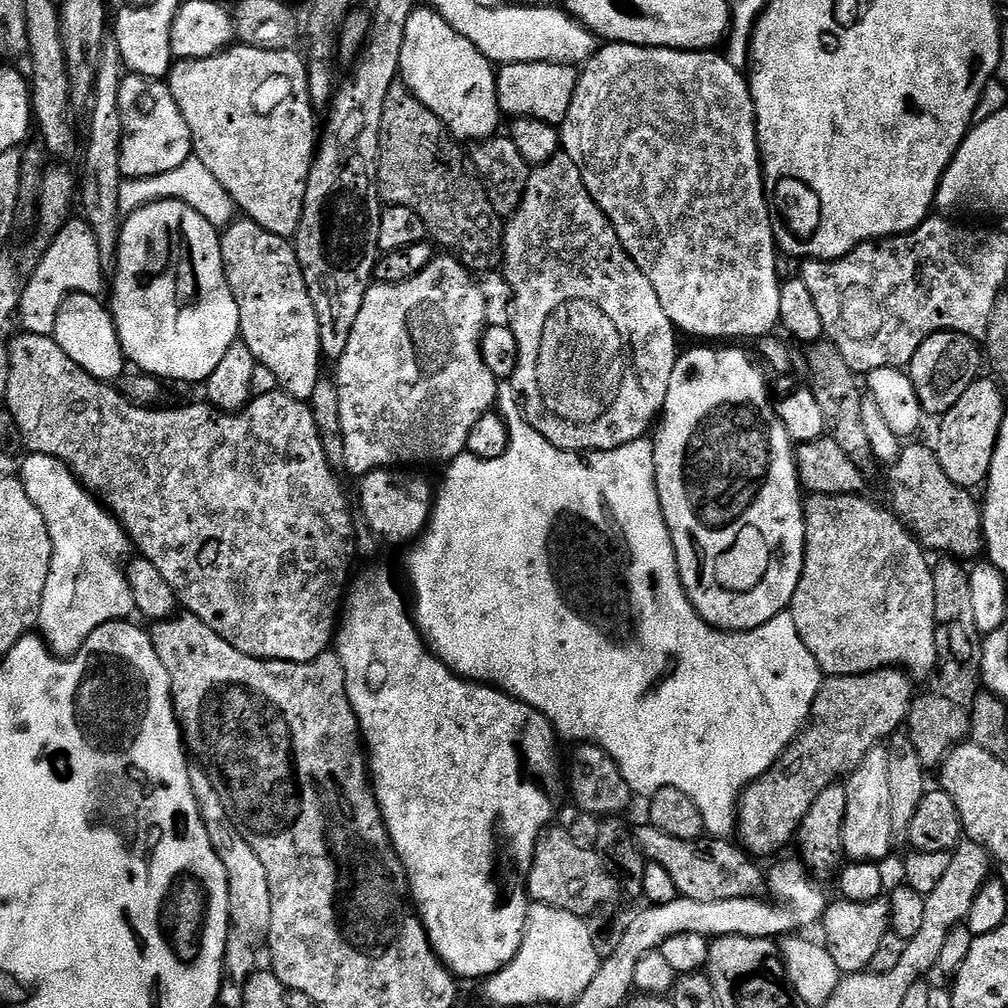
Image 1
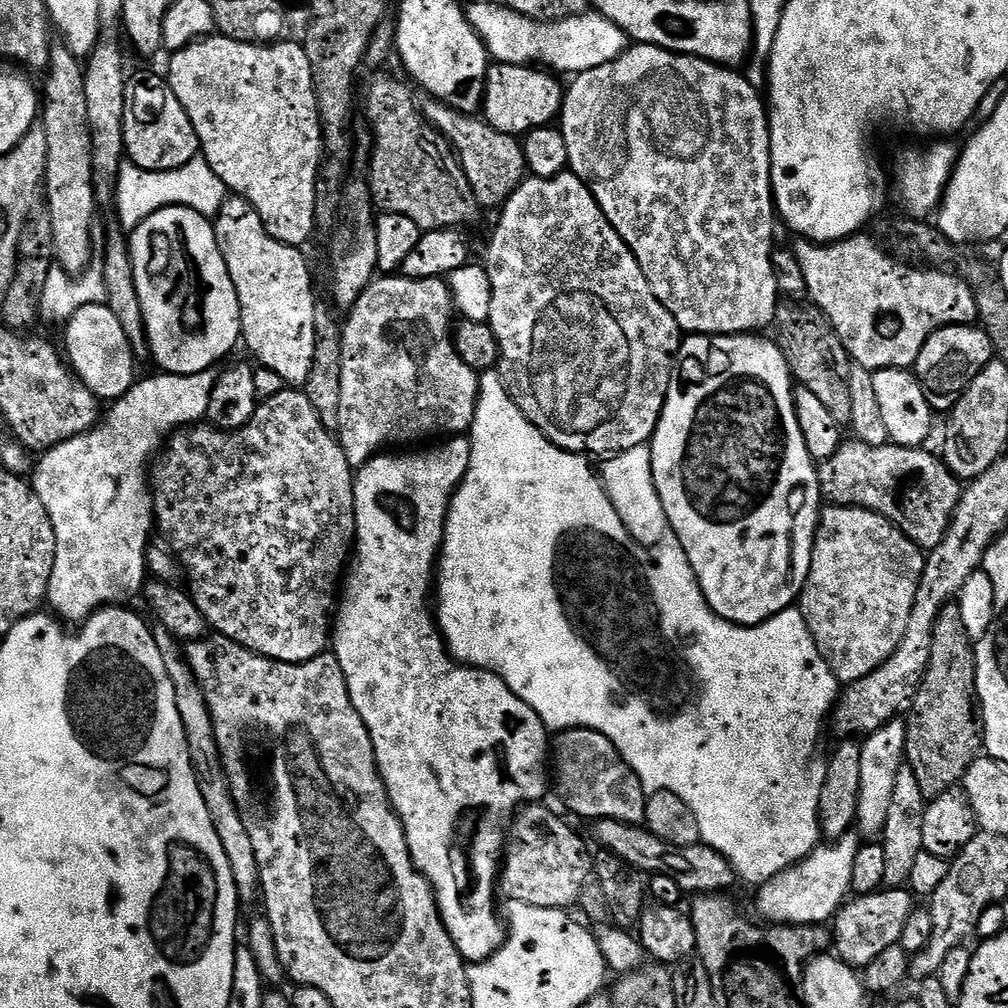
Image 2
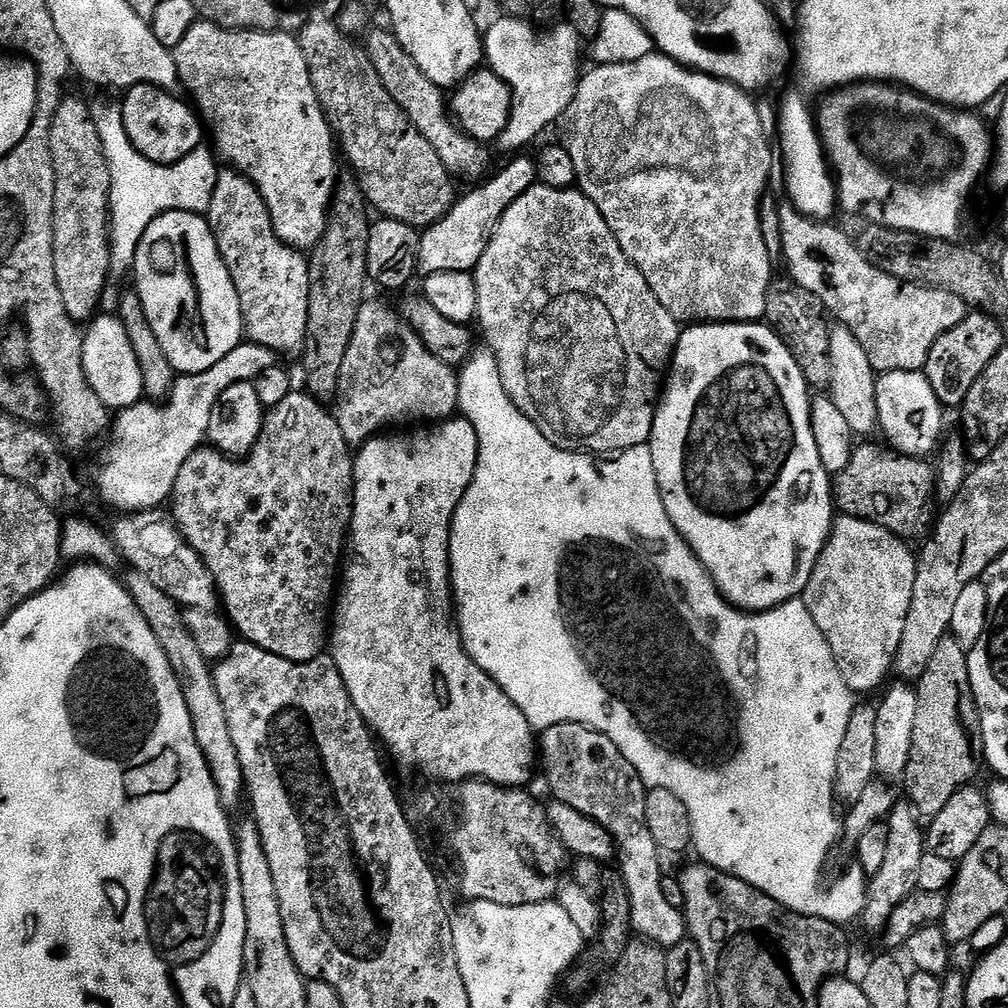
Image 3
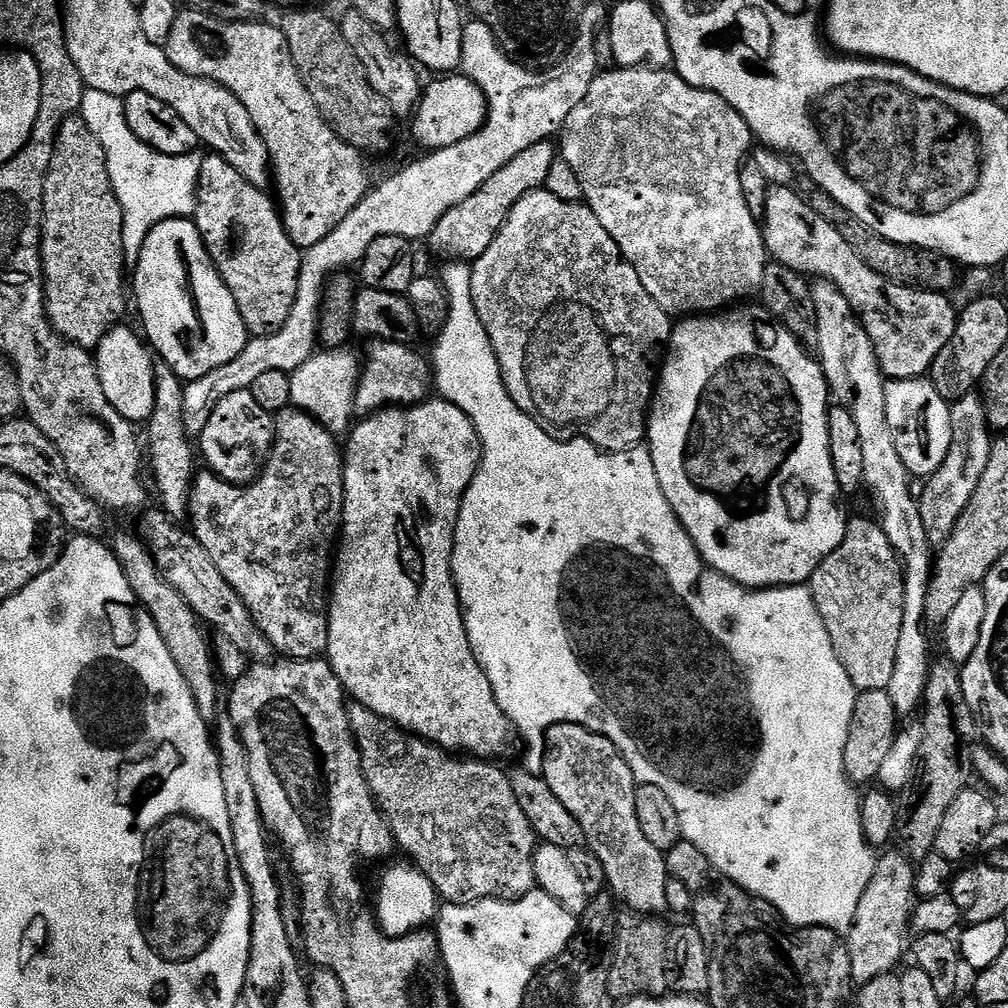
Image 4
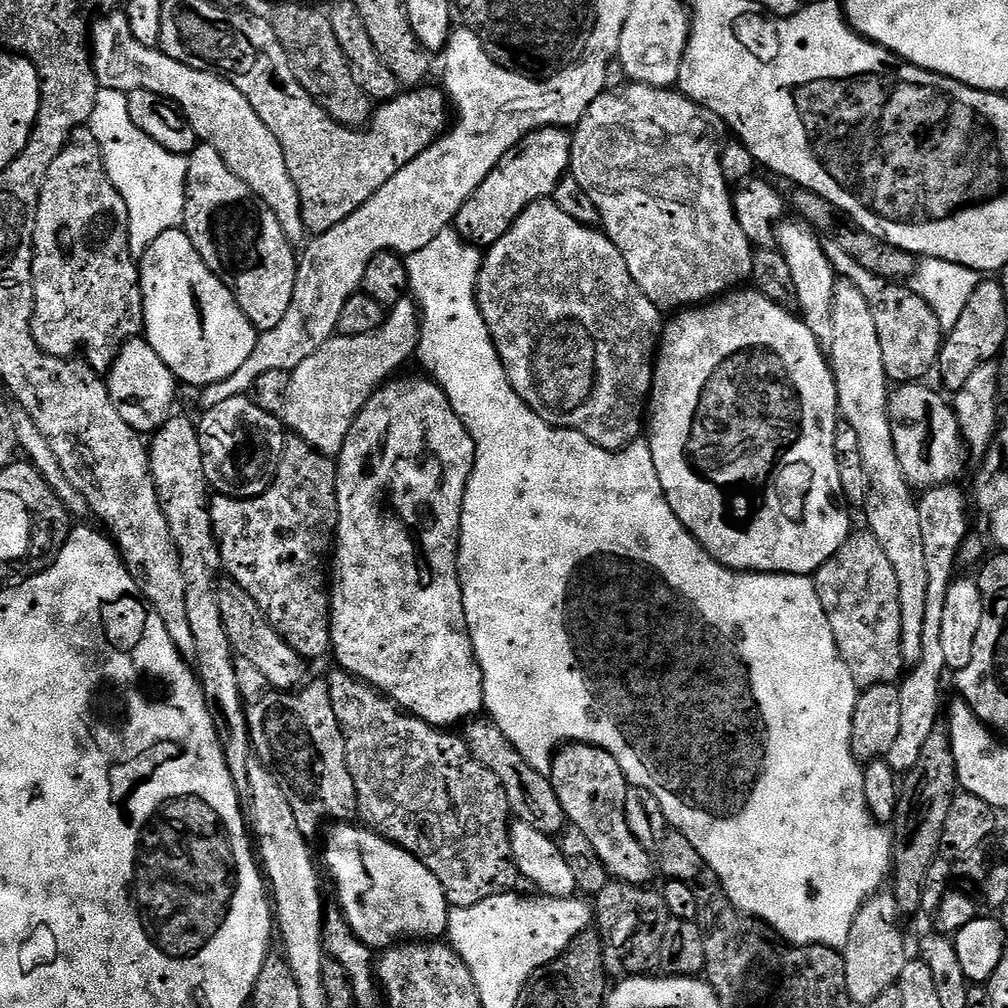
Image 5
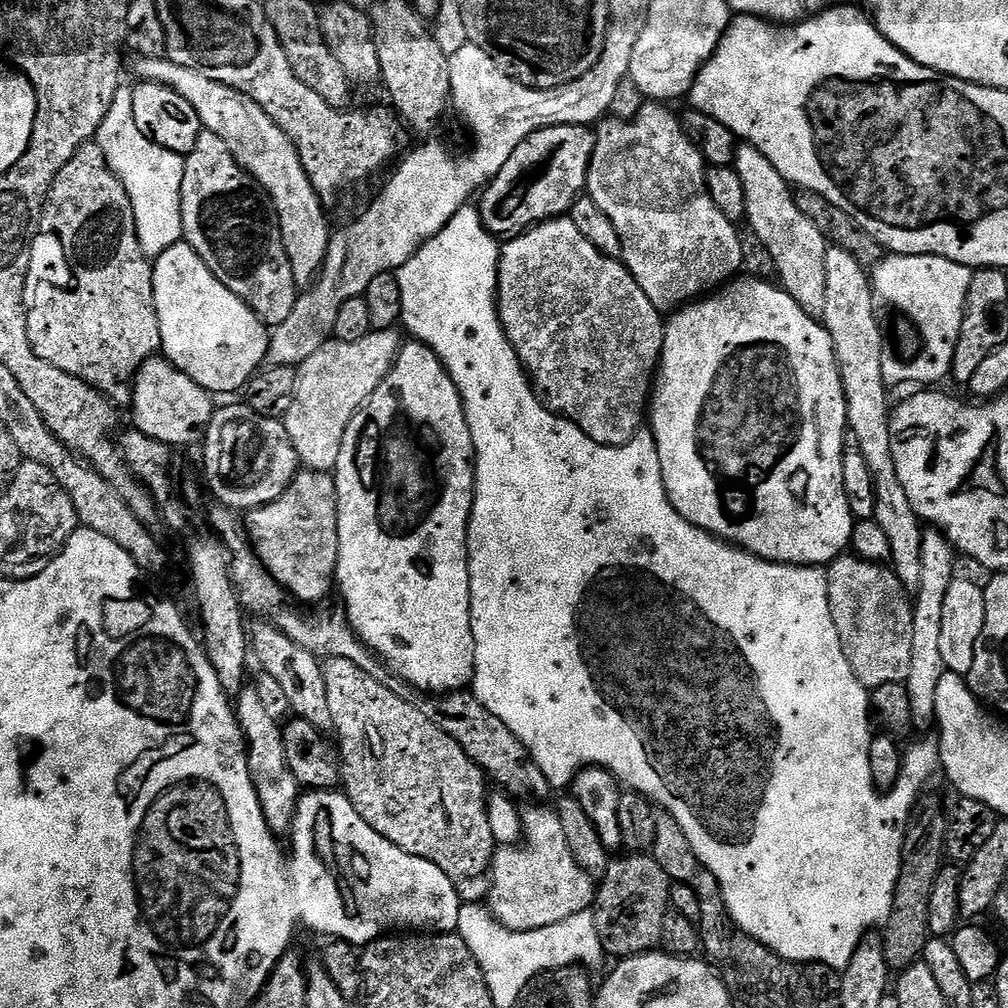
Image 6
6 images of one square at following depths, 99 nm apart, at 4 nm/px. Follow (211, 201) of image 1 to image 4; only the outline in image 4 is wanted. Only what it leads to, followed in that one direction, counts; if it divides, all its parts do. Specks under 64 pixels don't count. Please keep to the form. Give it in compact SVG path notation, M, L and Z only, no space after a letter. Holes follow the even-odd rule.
M88 88L82 98L78 115L86 122L86 126L90 126L90 130L94 130L94 138L102 142L112 189L124 215L122 226L124 263L134 266L138 262L150 230L154 230L156 224L161 224L163 220L188 218L195 213L201 157L196 154L167 156L146 146L146 142L142 142L138 134L130 130L126 122L124 101L114 94L105 94L102 90Z

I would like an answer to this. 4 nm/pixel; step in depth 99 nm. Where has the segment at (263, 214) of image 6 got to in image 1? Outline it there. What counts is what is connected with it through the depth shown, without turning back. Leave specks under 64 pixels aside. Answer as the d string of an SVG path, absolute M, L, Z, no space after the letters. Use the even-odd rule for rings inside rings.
M236 218L223 229L220 249L224 259L224 273L240 311L239 339L243 340L246 346L250 346L257 364L266 366L274 373L276 383L283 391L296 400L311 401L314 386L322 378L318 314L314 314L314 302L310 302L295 247L285 237L270 234L270 230L258 226L252 220Z

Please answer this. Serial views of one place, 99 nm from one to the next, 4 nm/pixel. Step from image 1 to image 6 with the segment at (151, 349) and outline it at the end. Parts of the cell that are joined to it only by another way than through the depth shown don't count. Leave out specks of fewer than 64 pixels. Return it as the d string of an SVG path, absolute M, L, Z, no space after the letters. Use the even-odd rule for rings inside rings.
M187 242L170 246L170 250L155 257L152 285L163 355L179 372L189 376L198 387L206 389L210 394L236 392L239 388L241 391L265 363L268 355L270 332L265 324L226 285L218 282L206 262L202 262L200 255Z

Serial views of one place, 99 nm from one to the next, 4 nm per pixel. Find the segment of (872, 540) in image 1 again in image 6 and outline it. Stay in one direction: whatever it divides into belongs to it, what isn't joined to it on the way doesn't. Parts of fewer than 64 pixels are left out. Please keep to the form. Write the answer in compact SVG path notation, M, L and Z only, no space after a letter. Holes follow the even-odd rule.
M841 554L837 556L831 564L827 565L826 571L828 574L830 614L832 615L834 626L838 626L838 638L842 642L842 650L846 654L846 662L850 662L850 670L854 674L854 678L858 678L860 685L869 690L878 686L886 686L887 684L904 684L910 674L910 653L914 638L914 614L912 613L914 600L908 589L902 586L902 582L896 577L891 567L874 560L863 560L861 556L855 554Z

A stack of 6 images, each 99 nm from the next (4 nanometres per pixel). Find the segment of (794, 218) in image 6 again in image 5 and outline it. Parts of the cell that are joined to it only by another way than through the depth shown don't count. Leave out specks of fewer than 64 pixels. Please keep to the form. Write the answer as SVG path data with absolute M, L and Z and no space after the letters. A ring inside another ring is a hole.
M803 222L788 223L781 223L775 229L774 244L790 265L790 275L794 277L798 315L821 345L831 345L834 338L834 318L832 317L834 290L838 277L832 268L830 258L824 252L821 237Z

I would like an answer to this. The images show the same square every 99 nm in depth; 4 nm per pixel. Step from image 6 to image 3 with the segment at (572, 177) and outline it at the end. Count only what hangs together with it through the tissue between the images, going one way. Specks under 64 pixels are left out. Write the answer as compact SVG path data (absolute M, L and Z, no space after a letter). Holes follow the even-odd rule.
M528 154L509 159L512 161L497 176L489 175L481 188L476 188L465 196L463 193L453 204L451 212L420 232L416 266L421 277L475 270L482 254L486 254L486 246L498 222L502 222L502 214L506 214L506 210L510 210L510 206L514 206L514 202L518 202L518 198L537 183L536 161L531 155L524 155Z

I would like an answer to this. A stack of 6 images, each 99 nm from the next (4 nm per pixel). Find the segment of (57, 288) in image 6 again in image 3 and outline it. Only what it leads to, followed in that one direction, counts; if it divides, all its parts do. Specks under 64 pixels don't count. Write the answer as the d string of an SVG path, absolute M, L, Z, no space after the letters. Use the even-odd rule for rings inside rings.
M65 98L54 114L54 122L50 126L50 150L52 151L52 165L54 166L54 274L58 282L58 290L62 290L62 302L66 306L66 314L77 322L88 322L97 315L100 306L100 296L110 272L110 242L108 230L110 227L110 213L108 211L108 195L110 194L110 170L106 162L106 154L102 150L102 138L98 134L98 126L94 126L92 109L89 101L71 100Z

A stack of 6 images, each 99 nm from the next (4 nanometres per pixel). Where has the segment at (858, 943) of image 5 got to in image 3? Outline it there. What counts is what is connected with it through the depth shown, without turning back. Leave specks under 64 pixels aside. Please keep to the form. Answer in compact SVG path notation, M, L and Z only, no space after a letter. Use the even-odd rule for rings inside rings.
M897 802L892 808L892 813L886 821L889 828L889 842L887 843L886 858L883 865L879 867L878 873L874 874L866 884L866 899L864 902L864 915L862 925L868 932L883 933L884 927L890 922L894 910L910 894L918 889L918 873L920 873L922 858L926 851L926 832L922 827L922 821L916 814L916 809L908 802Z

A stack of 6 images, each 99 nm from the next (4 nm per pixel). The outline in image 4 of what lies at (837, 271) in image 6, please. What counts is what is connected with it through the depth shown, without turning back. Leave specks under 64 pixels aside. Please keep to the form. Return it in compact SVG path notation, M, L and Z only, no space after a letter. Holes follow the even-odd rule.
M862 330L853 331L848 343L846 374L850 374L852 387L852 417L858 426L858 435L862 441L862 459L866 465L866 492L872 495L880 528L886 534L886 538L890 538L890 546L894 546L896 559L904 567L902 630L898 633L894 675L890 677L886 690L890 694L890 702L894 702L897 717L912 718L915 717L912 716L915 712L917 715L921 711L926 682L934 663L933 657L928 657L929 629L924 619L926 590L930 584L934 563L934 546L930 538L926 538L926 526L922 526L918 496L914 488L912 492L913 481L902 458L898 458L898 446L894 446L894 434L890 434L890 422L886 422L886 377L874 354L874 342L870 342L870 338Z

